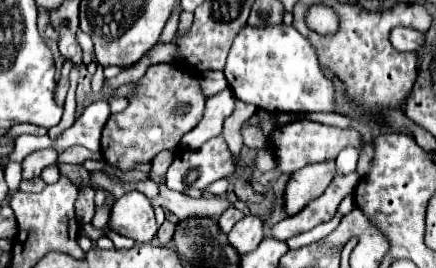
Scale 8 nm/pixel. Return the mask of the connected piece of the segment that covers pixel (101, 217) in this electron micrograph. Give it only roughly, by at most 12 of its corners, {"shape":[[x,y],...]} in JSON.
{"shape":[[111,203],[97,207],[91,225],[103,229],[109,221]]}

